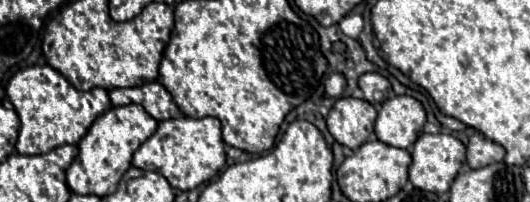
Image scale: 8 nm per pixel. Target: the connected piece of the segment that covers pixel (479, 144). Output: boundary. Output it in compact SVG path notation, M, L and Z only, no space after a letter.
M473 134L467 144L467 164L471 168L481 168L487 164L501 162L505 158L505 148L481 134Z

